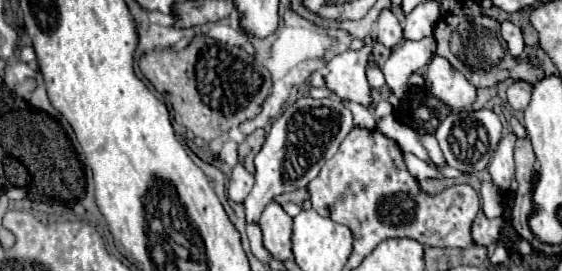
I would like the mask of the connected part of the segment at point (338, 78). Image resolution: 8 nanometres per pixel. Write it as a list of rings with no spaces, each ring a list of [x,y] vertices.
[[[367,37],[363,49],[339,53],[327,63],[329,73],[325,77],[325,85],[341,101],[361,103],[363,107],[369,107],[373,103],[371,87],[365,77],[365,67],[369,63],[371,49],[373,49],[373,39]]]

